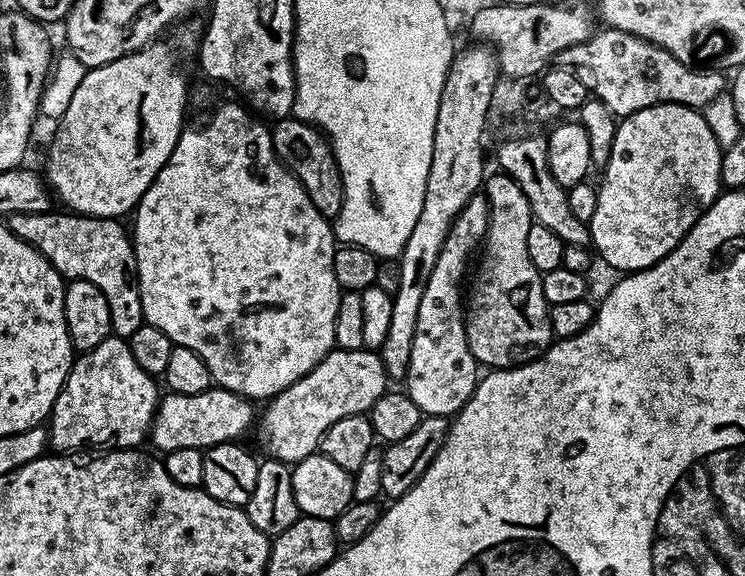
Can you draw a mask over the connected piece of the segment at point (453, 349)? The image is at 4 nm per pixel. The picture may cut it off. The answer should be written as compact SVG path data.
M477 194L466 202L450 226L444 248L438 254L434 274L430 274L430 282L426 282L426 294L422 294L422 302L418 306L412 361L406 377L406 391L414 398L423 415L455 417L476 389L478 365L466 342L465 305L459 284L464 280L464 271L468 268L472 251L481 247L487 229L488 202L483 195Z

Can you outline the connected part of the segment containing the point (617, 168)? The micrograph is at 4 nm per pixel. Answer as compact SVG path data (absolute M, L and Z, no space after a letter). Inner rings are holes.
M655 104L646 110L638 110L634 114L623 117L617 123L614 134L613 149L610 150L608 163L602 168L604 177L598 180L596 193L598 194L598 207L594 209L594 218L587 221L588 235L591 247L595 255L600 256L612 268L617 268L617 273L627 274L629 272L641 272L643 268L654 266L664 256L669 256L678 245L680 239L692 229L694 222L714 203L716 197L722 191L720 182L720 158L722 149L711 133L710 127L706 124L703 111L695 108L688 108L685 104Z

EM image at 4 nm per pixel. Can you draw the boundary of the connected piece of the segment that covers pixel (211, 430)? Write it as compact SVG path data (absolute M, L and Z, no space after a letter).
M219 386L210 387L202 394L178 394L177 392L168 392L167 394L161 395L160 402L156 406L156 413L152 419L152 427L150 429L150 444L153 444L153 446L160 451L160 454L167 454L173 452L174 450L186 450L187 448L199 448L203 450L205 448L212 448L216 444L230 444L239 441L241 439L239 436L242 435L243 432L251 426L251 424L253 427L254 412L252 416L252 408L254 408L253 401L239 396L238 394L234 394L230 390L226 390L225 388L221 388Z

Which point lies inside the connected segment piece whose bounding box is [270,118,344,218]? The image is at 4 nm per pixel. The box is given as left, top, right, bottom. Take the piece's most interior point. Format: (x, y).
(303, 149)

